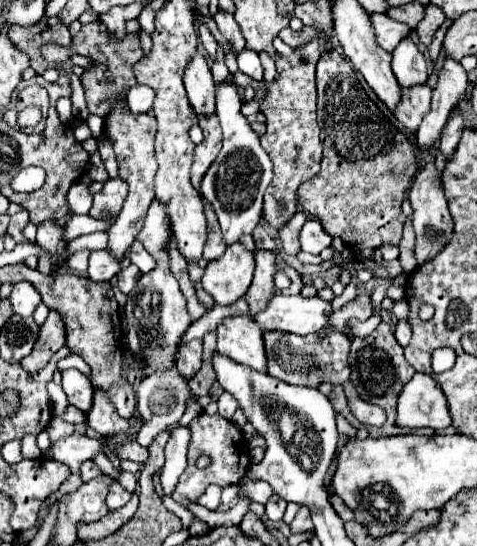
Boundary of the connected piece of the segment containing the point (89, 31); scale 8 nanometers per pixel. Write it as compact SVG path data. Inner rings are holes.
M93 21L93 23L83 25L79 35L72 40L70 48L45 45L45 49L43 49L43 57L48 62L64 63L73 54L85 55L91 61L91 67L85 69L85 73L81 75L81 83L83 83L85 99L87 99L87 109L93 115L105 117L105 113L109 111L109 105L111 105L107 99L113 97L113 93L127 93L137 83L131 67L143 57L139 35L127 33L123 39L117 39L107 31L107 27L101 21Z

